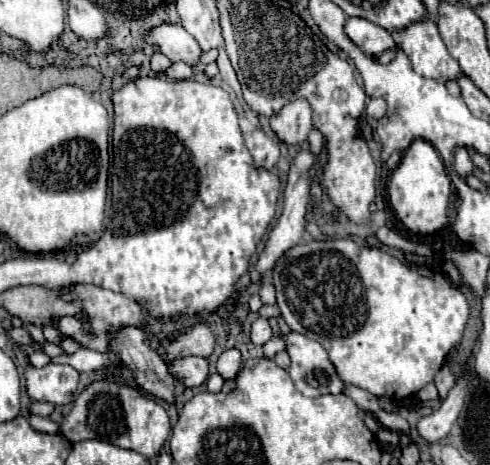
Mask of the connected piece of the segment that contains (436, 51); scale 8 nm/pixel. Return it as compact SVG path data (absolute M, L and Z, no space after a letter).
M423 20L423 24L411 24L411 28L399 28L399 32L391 32L393 40L397 42L397 48L401 48L413 62L415 72L427 76L427 78L435 78L439 82L443 82L445 78L455 80L457 76L461 76L461 68L457 64L457 60L447 52L447 46L443 44L443 38L439 36L437 24L433 20Z

